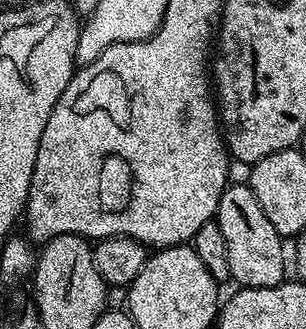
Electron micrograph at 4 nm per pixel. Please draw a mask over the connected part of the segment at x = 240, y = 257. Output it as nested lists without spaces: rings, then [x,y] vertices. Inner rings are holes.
[[[227,185],[218,200],[216,217],[214,219],[218,228],[222,228],[222,236],[226,239],[226,256],[230,260],[230,272],[232,273],[231,281],[237,282],[237,287],[243,288],[270,288],[278,285],[279,282],[285,281],[284,274],[284,246],[285,239],[281,238],[274,224],[262,212],[262,204],[258,204],[258,196],[254,196],[251,186],[232,186]]]

